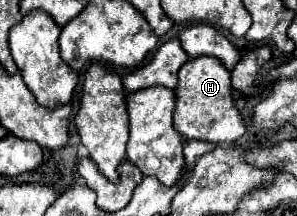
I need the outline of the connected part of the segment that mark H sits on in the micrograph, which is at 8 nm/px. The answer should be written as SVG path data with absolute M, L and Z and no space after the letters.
M195 57L185 63L179 71L179 85L175 89L177 107L173 115L173 125L185 139L209 141L215 145L235 143L247 133L247 123L243 121L237 103L231 95L231 73L215 57Z

